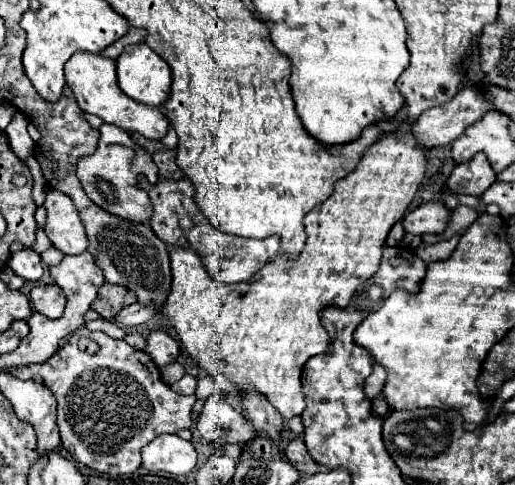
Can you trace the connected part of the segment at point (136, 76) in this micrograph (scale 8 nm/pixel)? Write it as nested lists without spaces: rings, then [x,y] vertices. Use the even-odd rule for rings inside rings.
[[[145,43],[125,47],[117,59],[119,87],[135,101],[161,107],[171,91],[169,65]]]

